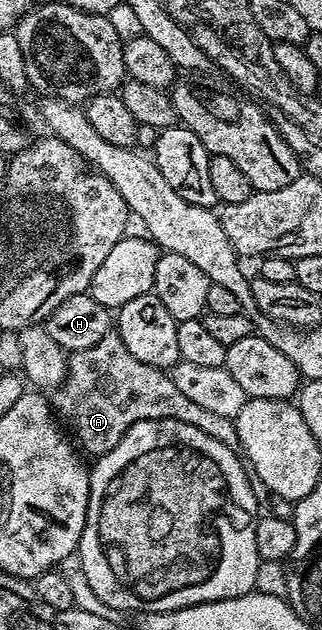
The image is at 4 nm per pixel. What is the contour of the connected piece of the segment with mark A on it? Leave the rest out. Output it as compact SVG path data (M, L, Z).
M117 331L104 335L104 339L96 343L96 347L69 354L66 380L53 394L52 408L61 424L72 434L73 440L90 453L113 454L116 443L124 440L130 425L137 421L159 421L165 417L195 425L200 431L204 431L206 437L224 443L228 451L242 453L240 435L231 418L215 415L205 407L192 403L192 399L180 395L169 372L148 363L140 363L140 359L136 359L132 351L124 347Z

